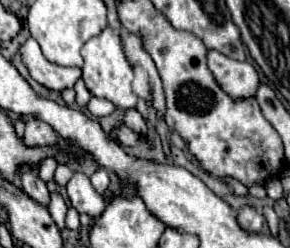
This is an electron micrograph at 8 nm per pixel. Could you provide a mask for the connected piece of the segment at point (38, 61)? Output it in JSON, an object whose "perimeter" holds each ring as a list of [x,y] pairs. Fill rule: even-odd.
{"perimeter":[[[28,37],[26,43],[20,45],[18,53],[22,57],[22,63],[30,71],[30,77],[48,89],[62,91],[66,87],[74,87],[76,79],[82,75],[82,71],[78,67],[60,67],[60,65],[50,63],[42,55],[38,41],[34,41],[32,37]]]}

